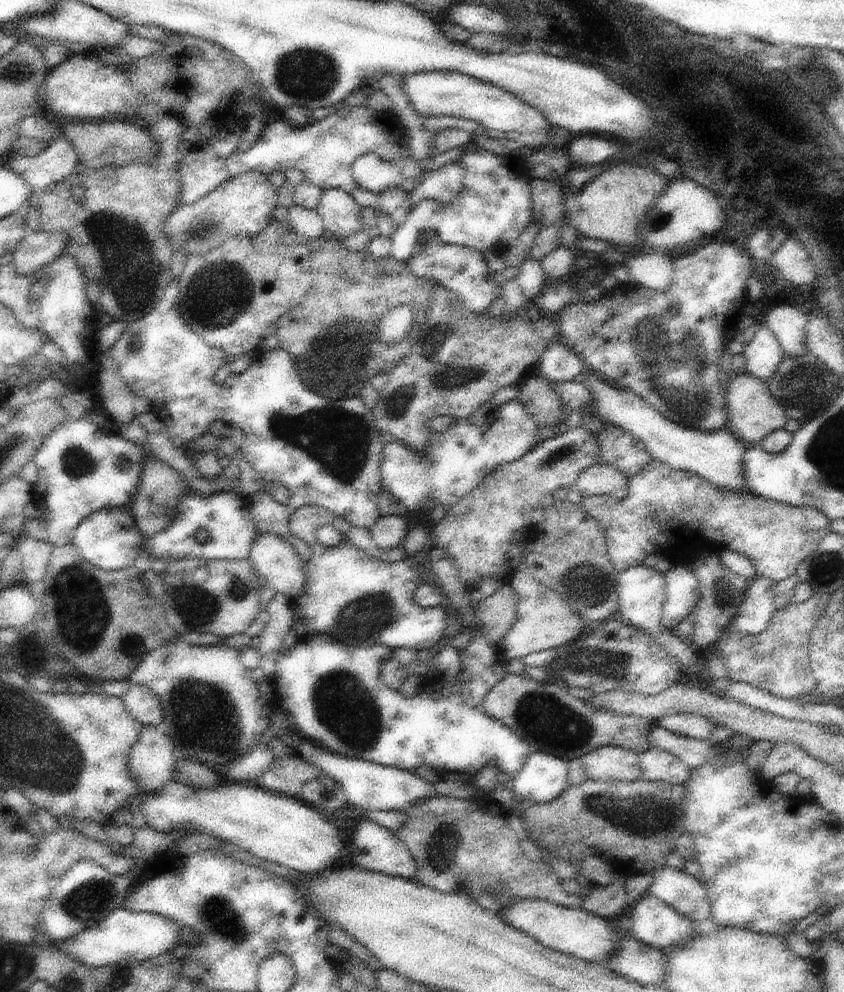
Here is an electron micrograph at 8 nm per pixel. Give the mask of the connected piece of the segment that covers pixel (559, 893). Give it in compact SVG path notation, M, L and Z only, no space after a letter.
M436 792L432 800L424 798L418 806L408 806L404 812L408 820L396 832L396 838L414 856L416 880L424 886L470 895L489 911L495 910L494 902L500 892L515 899L540 898L568 908L581 908L584 898L568 894L550 865L524 855L521 840L508 826L509 813L497 801L462 799Z

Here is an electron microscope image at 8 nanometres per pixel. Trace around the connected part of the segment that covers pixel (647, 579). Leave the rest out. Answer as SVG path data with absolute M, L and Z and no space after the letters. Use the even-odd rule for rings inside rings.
M640 564L628 568L618 575L618 596L620 600L619 616L626 622L626 624L632 624L644 632L648 632L650 637L654 638L658 644L662 644L664 648L672 656L676 657L676 660L680 660L688 670L692 672L700 672L700 674L706 674L705 662L698 662L698 656L696 656L696 648L692 645L691 641L684 638L680 638L675 632L667 631L661 623L663 617L664 603L666 602L668 592L666 590L666 574L659 570L654 570L646 564Z

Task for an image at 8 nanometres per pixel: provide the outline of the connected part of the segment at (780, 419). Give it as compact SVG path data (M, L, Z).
M747 371L732 373L729 381L725 389L728 420L730 420L728 429L737 439L749 447L762 442L771 432L784 428L789 418L780 402L770 392L767 382L762 382L760 378L752 376Z

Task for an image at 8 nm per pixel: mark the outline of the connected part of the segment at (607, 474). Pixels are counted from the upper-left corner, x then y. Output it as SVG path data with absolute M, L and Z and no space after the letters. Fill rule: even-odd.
M596 462L576 478L574 486L584 497L608 494L622 500L628 496L628 483L618 468Z

